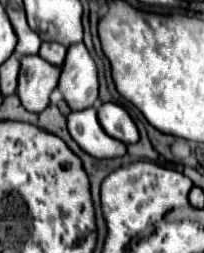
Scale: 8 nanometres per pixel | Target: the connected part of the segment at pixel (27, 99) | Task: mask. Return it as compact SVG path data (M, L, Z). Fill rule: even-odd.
M41 56L21 58L17 96L29 112L43 112L49 106L49 96L57 88L61 66L53 66Z

